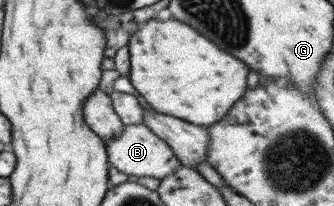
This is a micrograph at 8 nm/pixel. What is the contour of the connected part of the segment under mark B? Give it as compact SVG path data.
M144 123L124 125L124 132L120 138L104 143L107 147L109 165L128 176L156 177L161 180L183 166L178 157L174 156L173 150Z

